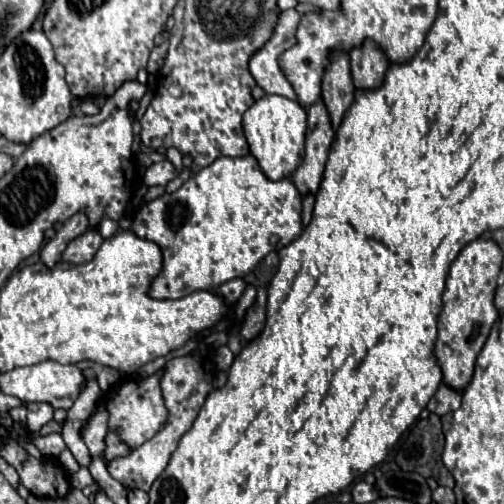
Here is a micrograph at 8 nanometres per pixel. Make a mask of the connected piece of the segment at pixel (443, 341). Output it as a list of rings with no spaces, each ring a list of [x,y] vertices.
[[[477,238],[467,244],[451,264],[443,292],[443,310],[437,320],[439,336],[435,342],[435,358],[443,372],[443,384],[457,392],[463,392],[463,388],[471,382],[475,358],[479,356],[479,350],[483,348],[491,326],[499,318],[493,296],[497,290],[501,262],[503,256],[499,246],[493,240]]]

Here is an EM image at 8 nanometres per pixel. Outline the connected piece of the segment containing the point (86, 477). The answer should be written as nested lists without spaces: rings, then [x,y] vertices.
[[[81,466],[79,472],[71,476],[71,486],[73,486],[73,488],[83,490],[85,486],[91,486],[91,484],[93,484],[93,478],[91,478],[91,474],[89,474],[89,470],[87,470],[85,466]]]

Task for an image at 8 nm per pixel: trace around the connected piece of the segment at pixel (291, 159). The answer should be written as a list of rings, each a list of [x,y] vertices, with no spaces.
[[[263,96],[243,114],[243,132],[251,148],[251,156],[261,166],[263,174],[277,182],[289,178],[295,168],[301,164],[301,152],[305,150],[305,130],[307,130],[307,112],[289,98],[283,96]]]

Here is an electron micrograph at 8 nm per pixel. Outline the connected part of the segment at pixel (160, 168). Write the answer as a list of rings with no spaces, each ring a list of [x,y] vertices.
[[[161,160],[161,162],[157,162],[157,164],[151,164],[149,168],[147,168],[147,172],[145,172],[145,184],[147,186],[165,186],[169,180],[173,180],[173,178],[177,178],[177,170],[175,170],[175,166],[169,162],[169,160]]]

